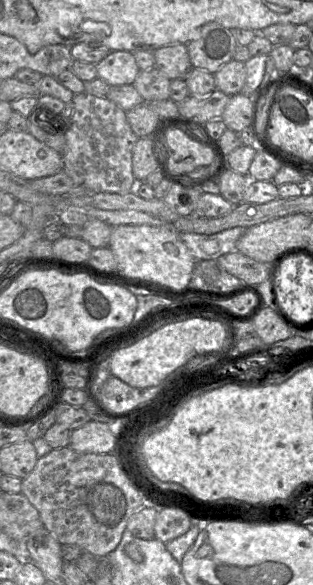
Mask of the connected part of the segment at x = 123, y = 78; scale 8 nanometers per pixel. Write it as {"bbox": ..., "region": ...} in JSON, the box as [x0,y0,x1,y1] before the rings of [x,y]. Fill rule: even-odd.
{"bbox":[96,51,140,86],"region":[[[112,51],[96,64],[97,77],[109,86],[132,85],[140,72],[130,51]]]}

